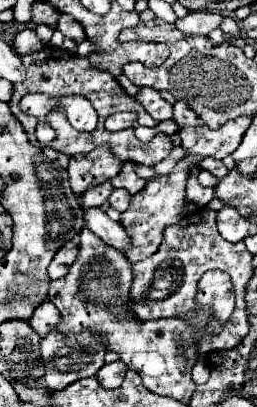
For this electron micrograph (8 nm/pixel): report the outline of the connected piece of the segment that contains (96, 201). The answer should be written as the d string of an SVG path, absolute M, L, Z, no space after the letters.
M111 181L109 183L101 183L101 187L89 187L89 191L85 191L83 195L83 205L85 207L99 207L103 211L109 209L109 195L113 191Z

